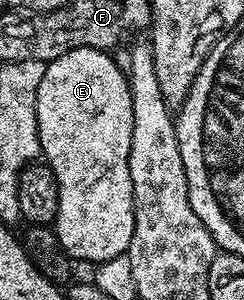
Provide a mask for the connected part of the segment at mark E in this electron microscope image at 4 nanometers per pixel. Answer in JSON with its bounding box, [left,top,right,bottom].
[36,47,135,265]

